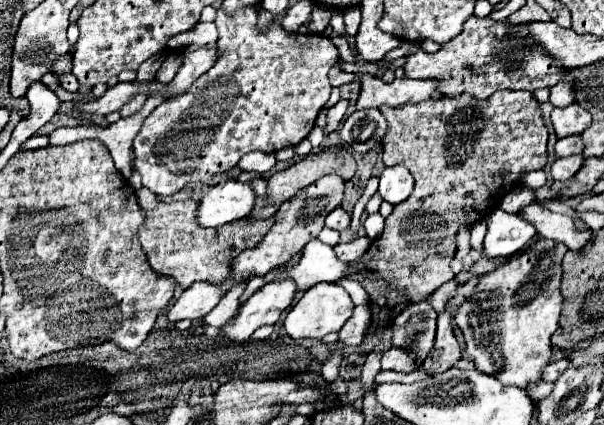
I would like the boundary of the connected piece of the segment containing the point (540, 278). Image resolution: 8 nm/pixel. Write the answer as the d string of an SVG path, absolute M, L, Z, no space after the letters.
M538 238L532 242L524 252L512 256L508 262L500 264L494 272L486 274L478 288L474 290L472 298L468 298L456 312L454 322L464 334L466 354L476 364L476 370L496 376L506 386L528 388L532 384L542 382L542 370L550 364L550 336L558 328L558 316L562 308L562 294L560 294L560 276L562 268L560 262L568 248L554 240Z

